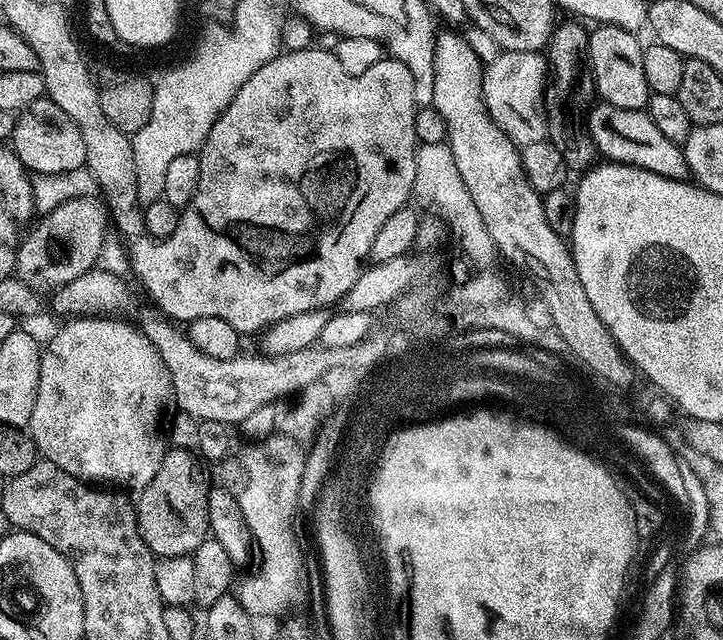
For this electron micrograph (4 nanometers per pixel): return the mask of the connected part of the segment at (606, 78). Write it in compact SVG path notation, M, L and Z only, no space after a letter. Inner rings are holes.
M600 24L588 33L586 60L592 63L592 80L596 83L596 92L605 104L616 108L644 110L648 106L648 83L642 70L644 48L639 44L637 33L627 32L616 24Z

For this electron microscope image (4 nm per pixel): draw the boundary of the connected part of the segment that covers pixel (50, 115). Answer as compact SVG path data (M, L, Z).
M41 98L30 102L15 120L10 147L29 173L61 176L64 172L85 167L86 146L82 142L82 134L78 134L78 126L66 118L66 113L53 100Z

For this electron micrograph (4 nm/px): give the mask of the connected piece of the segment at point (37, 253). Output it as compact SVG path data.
M92 198L65 200L56 208L43 213L36 224L36 229L28 237L19 241L16 249L15 275L27 288L45 294L58 290L83 272L97 267L100 251L104 248L104 216L100 213L101 205Z

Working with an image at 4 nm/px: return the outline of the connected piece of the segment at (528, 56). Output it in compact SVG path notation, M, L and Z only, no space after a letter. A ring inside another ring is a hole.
M501 51L484 70L484 101L490 118L503 132L523 146L545 139L544 112L546 113L546 89L550 84L548 61L540 52Z

